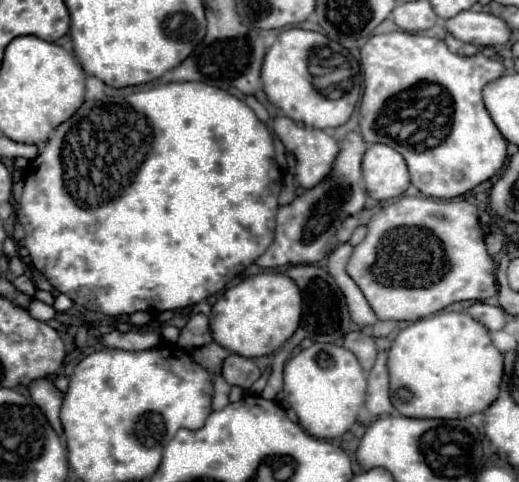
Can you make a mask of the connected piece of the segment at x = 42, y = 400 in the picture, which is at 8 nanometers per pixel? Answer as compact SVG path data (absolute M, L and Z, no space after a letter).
M37 378L29 384L29 394L33 398L33 402L43 410L43 414L47 416L49 424L53 426L53 430L57 434L63 434L61 430L61 420L59 420L59 410L61 410L61 402L63 402L63 392L59 392L51 380L47 378Z

